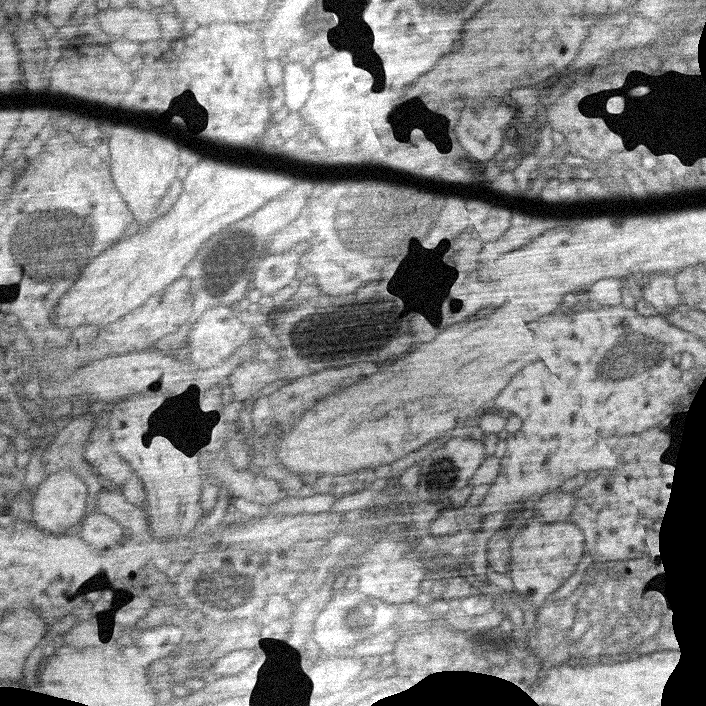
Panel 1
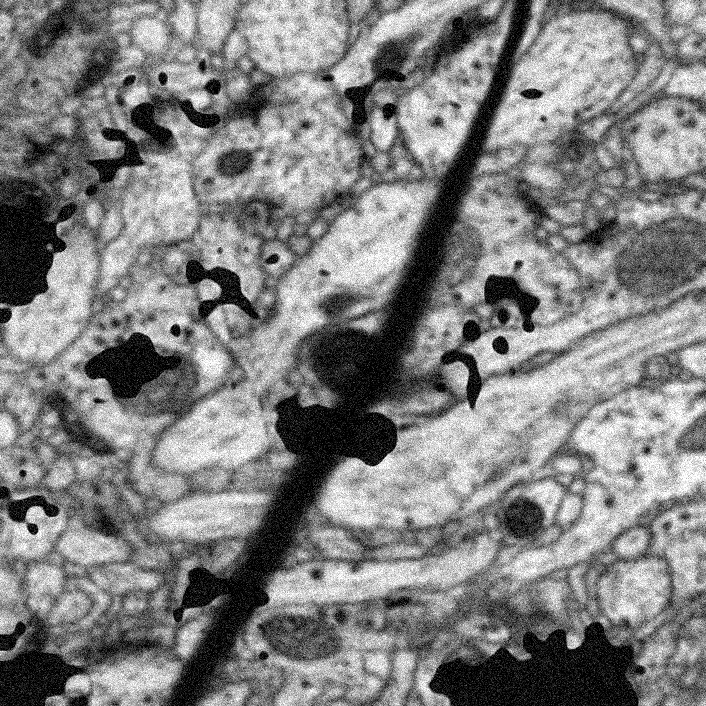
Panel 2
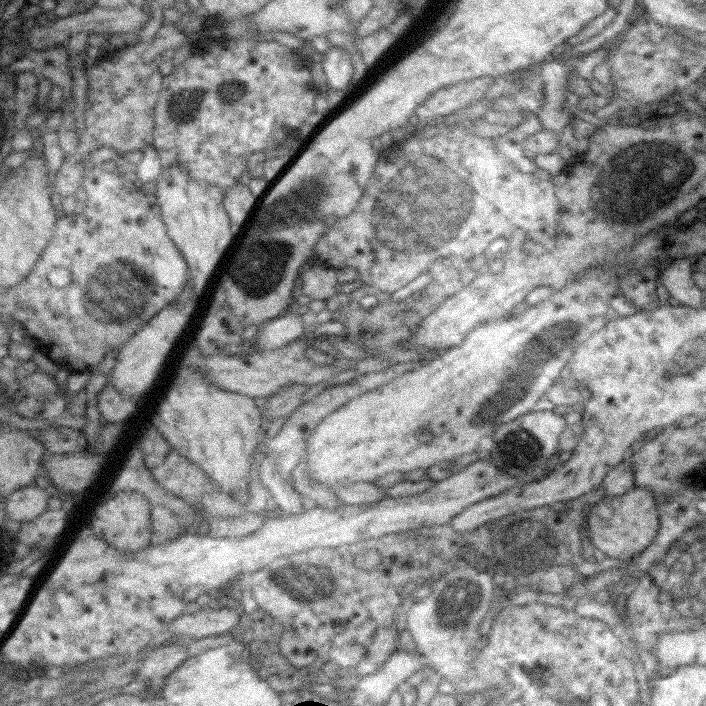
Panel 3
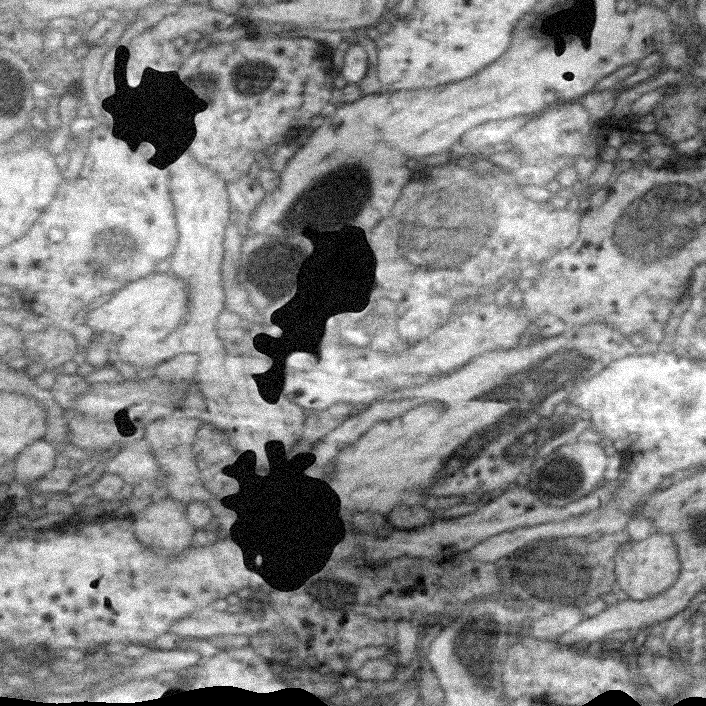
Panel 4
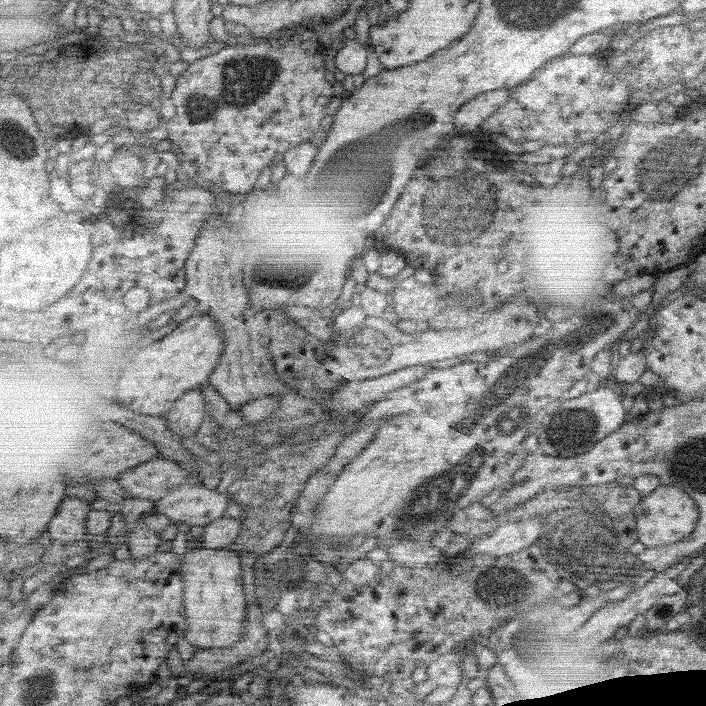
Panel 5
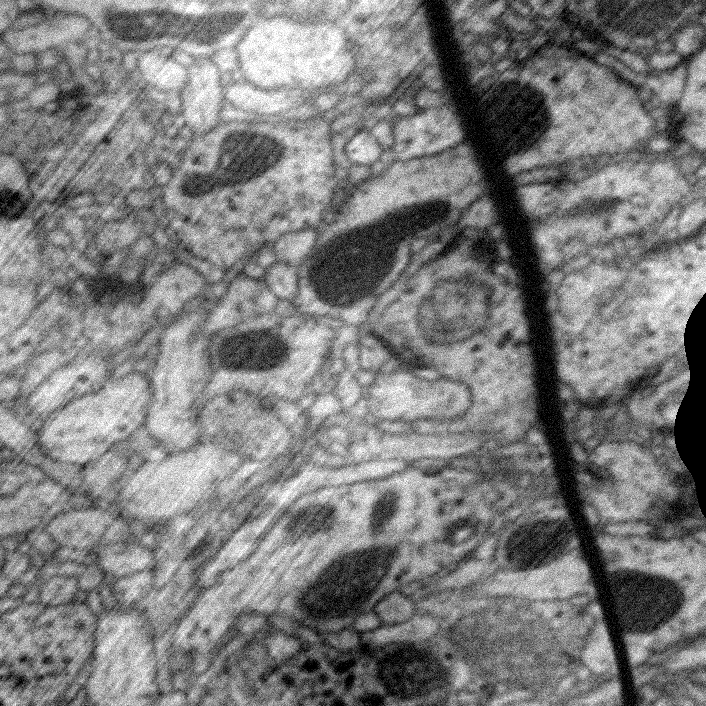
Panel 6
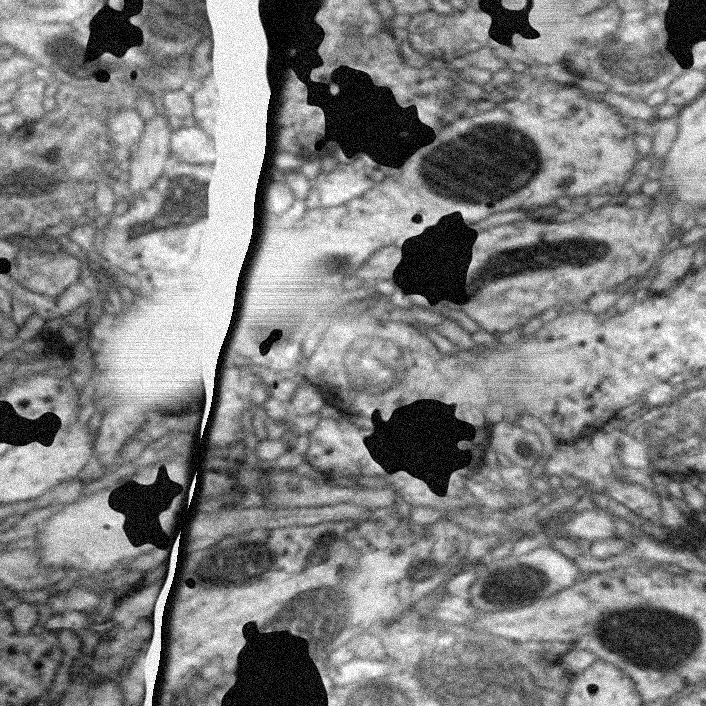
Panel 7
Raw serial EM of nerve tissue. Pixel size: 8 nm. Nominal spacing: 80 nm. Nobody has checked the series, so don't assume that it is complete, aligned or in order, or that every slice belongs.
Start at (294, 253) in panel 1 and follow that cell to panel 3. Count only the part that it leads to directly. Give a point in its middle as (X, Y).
(319, 283)

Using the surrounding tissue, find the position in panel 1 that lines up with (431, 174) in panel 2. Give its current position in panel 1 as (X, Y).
(335, 139)

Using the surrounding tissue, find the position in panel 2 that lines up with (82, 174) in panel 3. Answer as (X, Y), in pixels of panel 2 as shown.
(124, 261)

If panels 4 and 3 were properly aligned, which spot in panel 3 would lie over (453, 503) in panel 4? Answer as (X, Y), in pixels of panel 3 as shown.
(419, 480)

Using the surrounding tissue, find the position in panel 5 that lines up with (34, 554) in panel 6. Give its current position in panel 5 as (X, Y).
(117, 511)

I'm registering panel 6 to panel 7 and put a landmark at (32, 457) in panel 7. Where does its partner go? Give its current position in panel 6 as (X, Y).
(82, 419)

